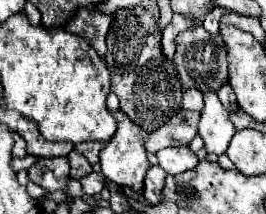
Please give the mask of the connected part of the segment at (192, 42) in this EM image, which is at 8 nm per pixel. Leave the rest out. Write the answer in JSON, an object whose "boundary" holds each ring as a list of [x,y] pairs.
{"boundary":[[[202,26],[190,28],[178,36],[174,66],[178,66],[178,78],[184,90],[198,88],[202,92],[208,92],[208,90],[218,90],[222,84],[228,82],[228,62],[226,62],[224,42],[220,36],[208,34]]]}

